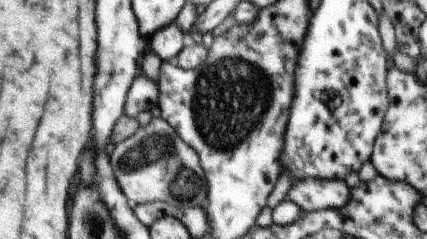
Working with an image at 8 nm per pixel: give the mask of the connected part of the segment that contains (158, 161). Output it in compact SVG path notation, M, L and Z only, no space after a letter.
M154 117L132 137L111 146L108 154L112 174L131 205L164 201L180 208L206 207L208 181L200 157L180 139L164 118Z

